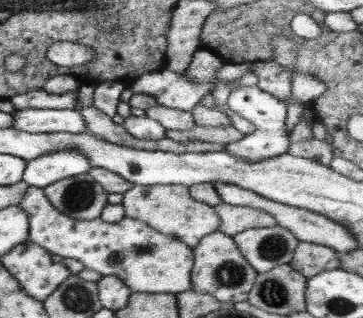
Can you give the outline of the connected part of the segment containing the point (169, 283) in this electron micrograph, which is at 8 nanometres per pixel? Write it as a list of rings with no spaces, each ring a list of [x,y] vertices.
[[[30,186],[19,205],[28,215],[29,241],[37,243],[51,255],[64,257],[65,261],[78,260],[86,268],[104,276],[117,276],[137,293],[174,295],[192,288],[193,249],[178,237],[162,234],[149,224],[127,216],[114,224],[100,217],[76,220],[54,208],[42,188]]]

